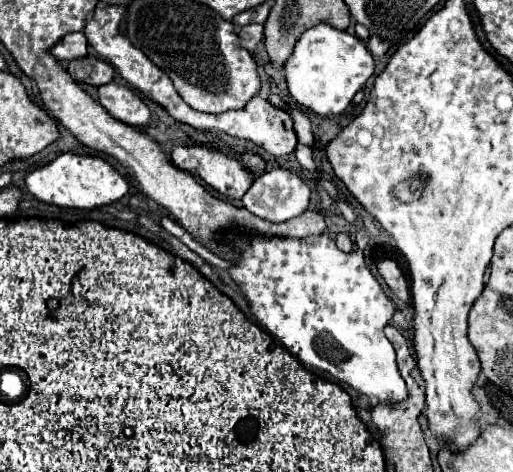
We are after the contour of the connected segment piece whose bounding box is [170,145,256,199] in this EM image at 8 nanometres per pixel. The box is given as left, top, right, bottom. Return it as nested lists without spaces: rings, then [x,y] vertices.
[[[202,145],[174,147],[170,153],[170,161],[182,171],[198,175],[208,187],[212,187],[220,195],[232,199],[242,199],[256,179],[234,157]]]

